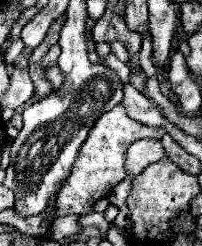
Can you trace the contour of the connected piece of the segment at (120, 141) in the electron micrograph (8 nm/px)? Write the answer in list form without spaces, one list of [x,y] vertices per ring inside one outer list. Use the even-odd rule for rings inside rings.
[[[119,103],[111,111],[99,117],[95,127],[91,129],[91,135],[87,137],[87,143],[83,143],[83,151],[79,151],[79,163],[75,163],[75,171],[71,171],[71,179],[61,187],[59,191],[59,203],[55,203],[55,211],[51,221],[63,217],[63,215],[85,215],[91,213],[95,203],[103,197],[107,197],[113,187],[127,175],[123,169],[123,161],[127,155],[127,149],[131,143],[151,137],[161,139],[165,135],[163,127],[147,127],[143,123],[137,123],[131,119],[125,111],[125,107]],[[71,205],[71,207],[69,207]]]

